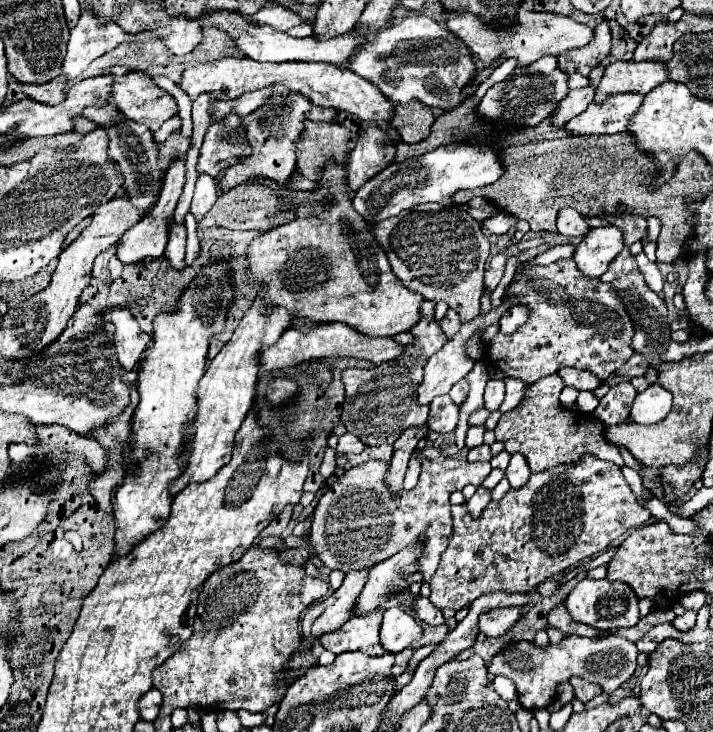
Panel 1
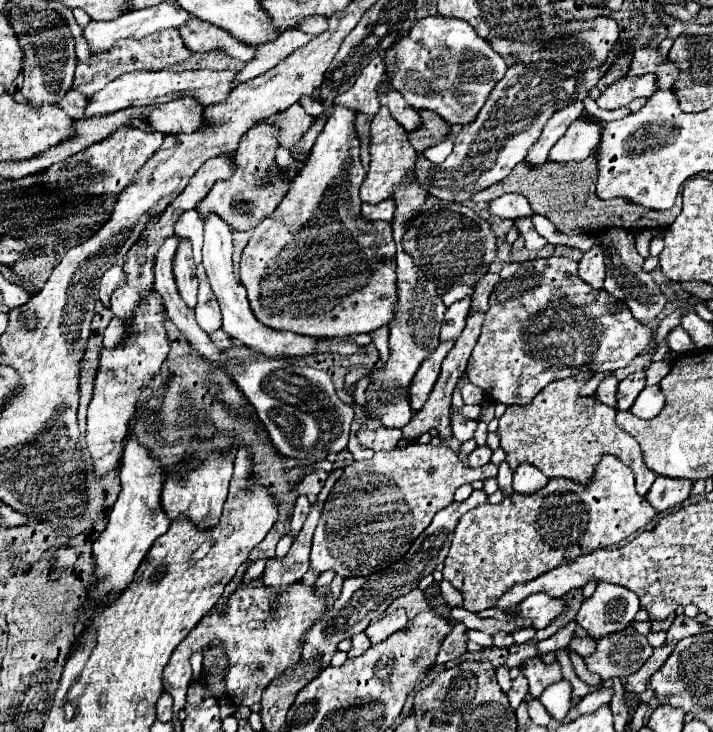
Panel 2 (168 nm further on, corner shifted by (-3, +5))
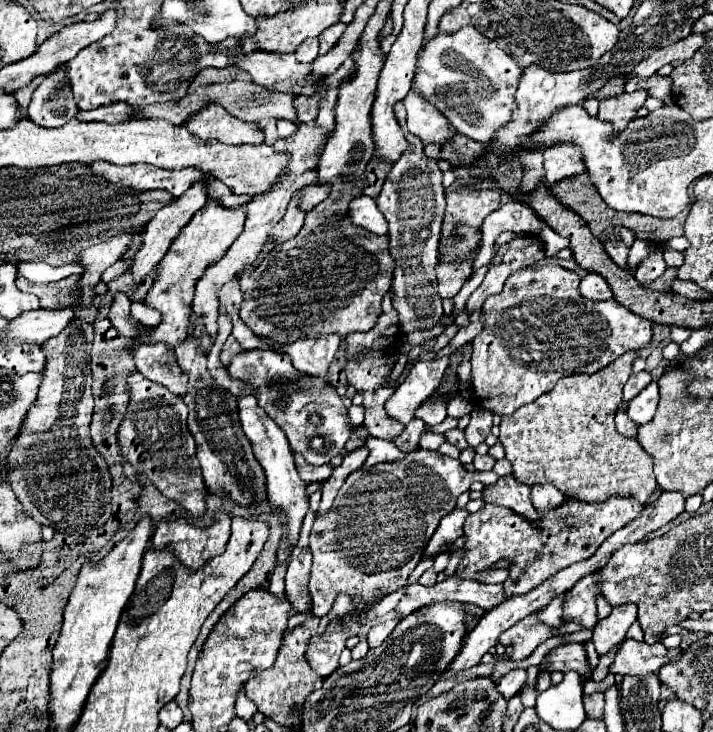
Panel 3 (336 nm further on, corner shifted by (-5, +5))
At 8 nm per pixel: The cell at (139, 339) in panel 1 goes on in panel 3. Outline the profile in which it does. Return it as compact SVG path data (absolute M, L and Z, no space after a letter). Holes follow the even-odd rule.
M204 174L202 180L194 182L194 186L190 186L190 190L186 190L186 194L182 194L180 198L174 198L174 202L166 204L164 208L160 208L156 212L156 216L150 220L150 224L146 226L146 230L142 232L142 246L136 250L134 258L132 258L132 276L134 276L134 282L142 282L150 272L152 268L162 260L162 256L166 254L170 242L178 236L178 232L190 222L190 218L196 214L196 210L200 210L206 202L206 186L208 186L208 178L212 178L212 174Z

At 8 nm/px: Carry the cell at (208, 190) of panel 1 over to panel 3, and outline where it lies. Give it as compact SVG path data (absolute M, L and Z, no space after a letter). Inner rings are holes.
M328 334L316 340L298 340L292 342L288 346L282 346L278 342L270 342L270 346L274 346L274 350L288 354L292 358L292 364L296 366L296 370L310 374L310 376L320 376L326 380L328 374L328 366L338 350L340 344L340 336L338 334Z

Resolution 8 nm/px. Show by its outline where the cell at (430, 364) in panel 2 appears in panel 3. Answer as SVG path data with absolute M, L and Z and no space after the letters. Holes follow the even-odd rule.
M448 356L416 362L406 380L398 384L396 392L386 402L386 412L402 424L408 424L414 418L416 408L424 404L438 388L446 366Z

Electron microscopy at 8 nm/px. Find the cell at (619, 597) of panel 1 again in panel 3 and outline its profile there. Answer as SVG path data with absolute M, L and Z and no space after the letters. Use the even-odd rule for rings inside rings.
M634 604L614 606L610 616L598 620L594 626L592 642L596 646L596 652L606 654L614 646L618 646L626 638L626 632L634 620L636 620L636 606Z

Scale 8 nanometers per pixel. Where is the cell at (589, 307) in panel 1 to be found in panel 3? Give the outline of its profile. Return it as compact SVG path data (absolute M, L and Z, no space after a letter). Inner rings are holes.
M538 264L514 272L502 290L502 294L490 296L484 302L486 326L474 338L472 352L472 390L478 404L490 412L512 414L524 404L530 404L544 392L548 392L560 378L572 374L594 374L618 356L630 350L642 350L652 342L652 322L626 310L614 298L594 302L586 300L578 292L580 276L574 270L566 270L558 264Z

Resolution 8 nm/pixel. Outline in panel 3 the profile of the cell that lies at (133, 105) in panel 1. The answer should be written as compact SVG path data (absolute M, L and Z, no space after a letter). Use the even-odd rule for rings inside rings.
M206 104L196 110L184 126L202 140L220 140L224 144L262 144L264 134L258 124L242 122L230 116L218 104Z

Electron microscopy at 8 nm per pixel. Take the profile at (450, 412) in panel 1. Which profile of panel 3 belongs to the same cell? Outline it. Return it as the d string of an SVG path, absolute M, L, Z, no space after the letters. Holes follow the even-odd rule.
M476 406L476 408L472 410L472 420L470 420L470 424L466 426L466 430L464 430L466 442L468 442L472 448L476 448L480 442L484 442L486 434L490 432L490 428L492 428L492 414L486 412L486 410L482 410L482 406Z

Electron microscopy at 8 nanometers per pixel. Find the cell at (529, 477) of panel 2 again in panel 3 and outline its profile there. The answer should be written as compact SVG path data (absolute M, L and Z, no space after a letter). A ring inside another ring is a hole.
M538 484L538 486L530 486L530 494L532 494L532 502L536 510L550 510L556 508L564 502L564 494L552 486L552 484Z

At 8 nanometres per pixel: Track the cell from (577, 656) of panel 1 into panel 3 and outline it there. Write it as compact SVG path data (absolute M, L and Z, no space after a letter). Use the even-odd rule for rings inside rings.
M626 638L618 650L614 664L608 668L612 674L634 674L634 676L646 676L646 674L658 674L662 664L672 662L672 658L678 658L682 654L682 648L664 648L662 642L656 642L654 646L646 642L638 642L632 638Z

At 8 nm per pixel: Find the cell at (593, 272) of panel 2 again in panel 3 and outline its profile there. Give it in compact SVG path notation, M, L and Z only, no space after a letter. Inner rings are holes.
M588 272L582 278L580 292L588 300L608 300L608 298L612 298L612 290L610 290L608 282L600 274L596 274L596 272Z

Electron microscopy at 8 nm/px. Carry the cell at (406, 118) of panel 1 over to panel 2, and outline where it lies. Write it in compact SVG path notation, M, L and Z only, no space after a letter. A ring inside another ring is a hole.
M420 110L420 114L424 118L424 126L420 126L420 130L414 130L412 134L408 134L410 144L414 146L414 150L418 154L422 154L430 146L440 144L450 134L450 126L436 112Z

